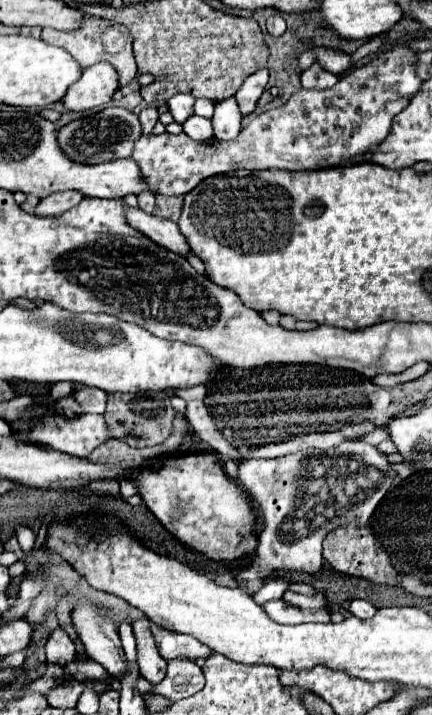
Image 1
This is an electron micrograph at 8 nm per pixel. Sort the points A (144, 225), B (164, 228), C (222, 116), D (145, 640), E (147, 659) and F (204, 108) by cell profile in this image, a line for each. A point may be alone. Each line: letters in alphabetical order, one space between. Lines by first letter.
A B
C
D E
F

